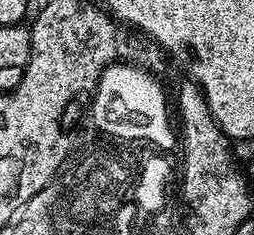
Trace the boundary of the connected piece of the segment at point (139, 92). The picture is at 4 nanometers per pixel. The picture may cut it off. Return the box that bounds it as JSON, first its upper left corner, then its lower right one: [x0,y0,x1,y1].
[92,60,180,146]

